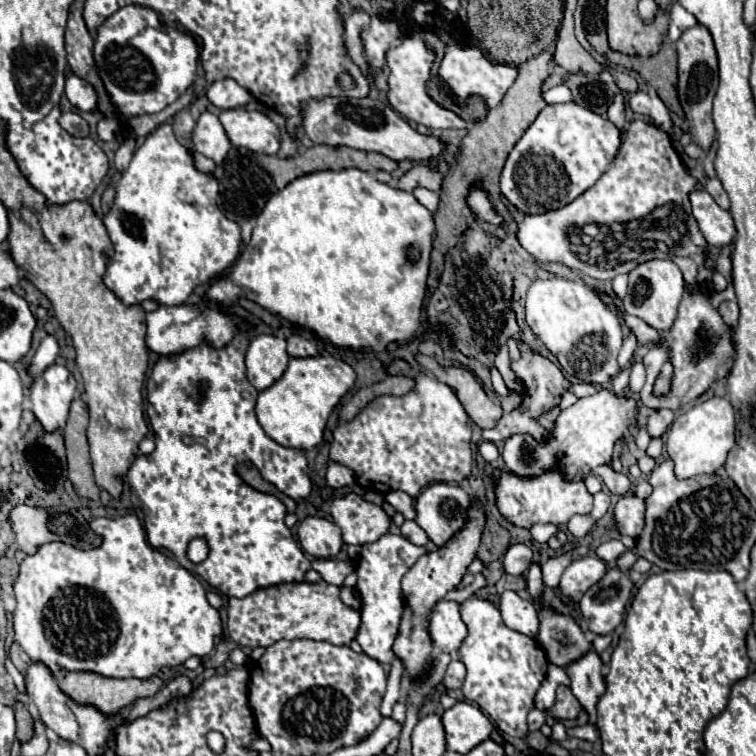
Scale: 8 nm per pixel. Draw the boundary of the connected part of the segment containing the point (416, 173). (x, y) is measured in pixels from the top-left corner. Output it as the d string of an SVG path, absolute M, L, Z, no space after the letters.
M415 164L409 172L405 172L399 182L397 182L397 188L401 190L413 190L417 186L423 186L423 188L429 188L429 190L439 190L441 188L441 172L437 168L433 168L431 164Z

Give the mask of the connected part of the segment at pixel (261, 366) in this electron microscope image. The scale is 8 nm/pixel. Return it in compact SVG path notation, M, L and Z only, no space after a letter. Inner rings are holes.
M259 334L251 340L249 350L245 354L247 380L259 392L269 388L275 380L279 380L287 364L289 364L289 356L283 338L271 334Z

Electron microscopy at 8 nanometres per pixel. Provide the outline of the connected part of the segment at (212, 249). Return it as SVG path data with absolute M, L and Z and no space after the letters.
M169 122L147 134L145 142L135 150L129 168L121 174L115 190L117 196L111 212L103 218L115 246L103 282L125 304L139 304L149 298L169 306L183 304L195 286L217 278L237 260L241 250L241 230L217 208L217 180L211 174L197 172L191 152L177 142Z

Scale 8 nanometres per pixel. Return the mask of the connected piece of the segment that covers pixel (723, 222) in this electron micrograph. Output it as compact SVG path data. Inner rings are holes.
M693 190L689 194L693 218L709 246L727 246L733 242L735 226L727 210L719 208L707 190Z

